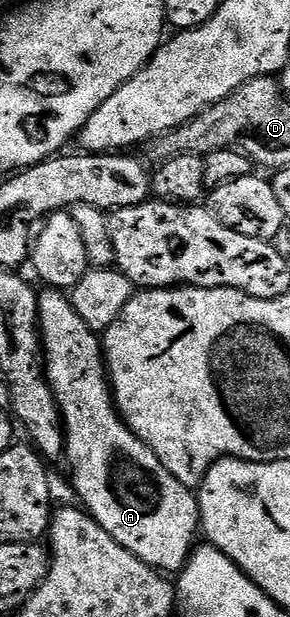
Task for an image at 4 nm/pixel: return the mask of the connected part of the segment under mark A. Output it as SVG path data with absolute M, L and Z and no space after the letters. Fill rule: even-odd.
M51 287L45 288L39 294L40 302L38 303L38 311L40 312L40 335L42 338L42 356L46 366L46 376L52 394L56 397L56 402L60 408L60 415L64 419L64 452L66 454L66 462L72 468L70 480L79 497L79 504L87 511L89 516L100 524L102 531L106 531L106 535L110 535L110 539L114 539L114 543L118 543L126 551L130 551L130 555L134 555L138 559L142 559L142 563L146 563L152 569L159 569L165 575L179 574L180 570L188 563L188 558L192 556L193 549L198 544L198 534L201 532L200 523L200 503L197 494L191 489L187 489L182 483L178 483L178 479L174 479L174 475L170 475L170 471L166 471L166 467L162 467L162 463L158 463L158 455L154 455L154 451L150 451L150 447L146 447L146 443L142 443L142 439L138 439L138 435L134 435L134 431L130 431L130 427L125 423L120 415L119 409L116 408L114 394L110 384L108 375L108 366L104 364L104 347L101 338L90 327L86 327L86 322L82 319L82 315L78 315L78 311L74 311L71 300L61 290Z

